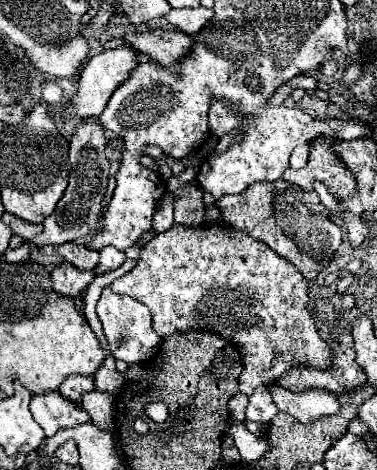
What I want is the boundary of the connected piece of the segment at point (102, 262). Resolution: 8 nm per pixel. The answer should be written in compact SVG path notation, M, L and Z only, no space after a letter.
M111 246L101 248L99 256L101 256L101 258L99 258L99 268L97 268L99 274L109 272L109 270L115 270L117 266L121 266L121 264L127 260L125 252L119 252L117 248L111 248Z

